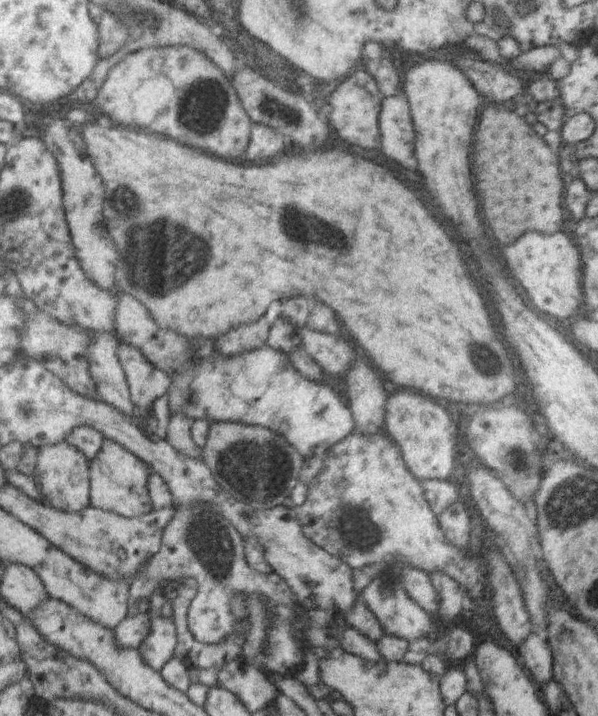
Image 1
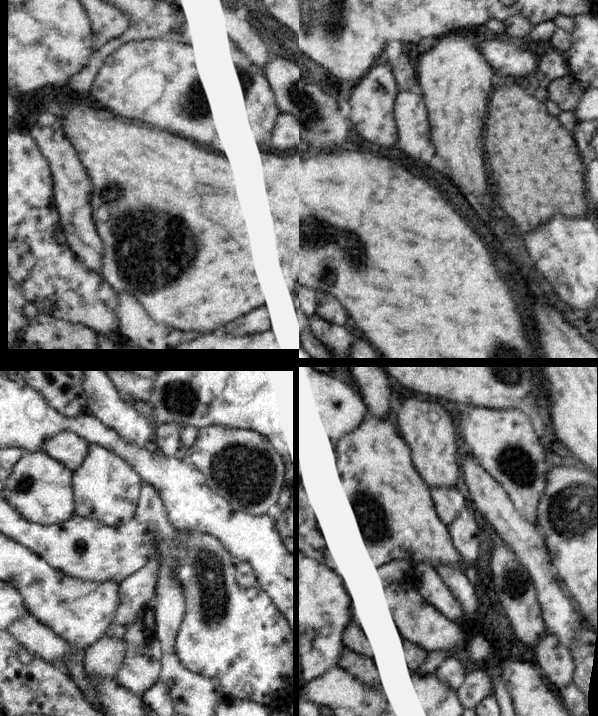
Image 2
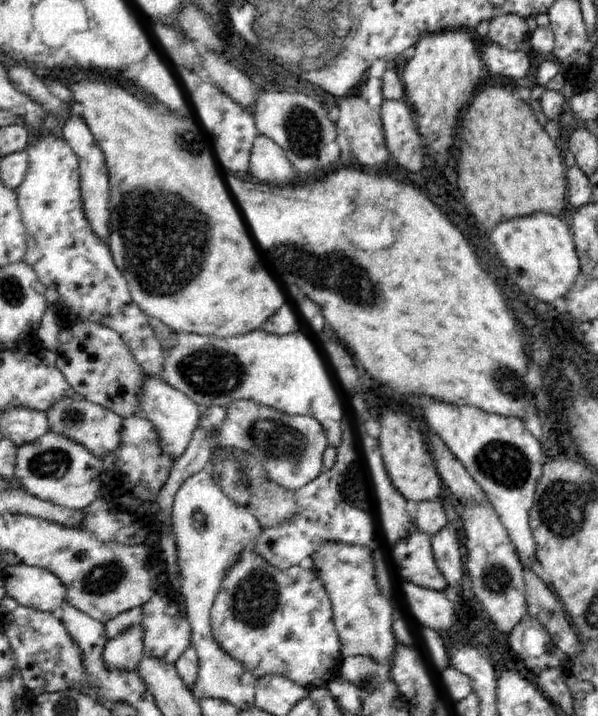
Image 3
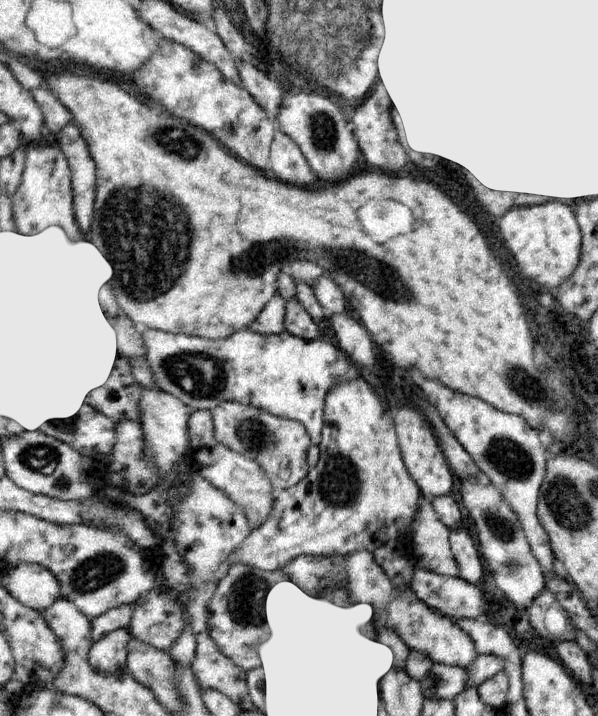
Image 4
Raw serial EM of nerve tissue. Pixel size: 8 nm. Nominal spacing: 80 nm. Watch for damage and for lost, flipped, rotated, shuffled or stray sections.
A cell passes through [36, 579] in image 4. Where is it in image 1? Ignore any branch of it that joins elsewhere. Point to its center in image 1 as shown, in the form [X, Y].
[22, 588]

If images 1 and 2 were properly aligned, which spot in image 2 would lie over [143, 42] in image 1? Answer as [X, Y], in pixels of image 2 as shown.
[131, 35]

